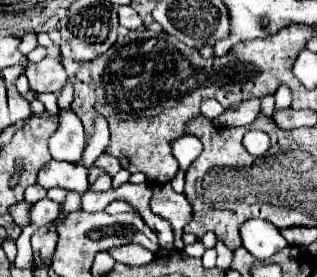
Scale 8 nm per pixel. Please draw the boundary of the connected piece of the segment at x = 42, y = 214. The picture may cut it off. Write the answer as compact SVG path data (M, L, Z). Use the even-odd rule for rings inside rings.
M44 198L36 204L32 204L32 208L30 208L30 226L36 230L36 228L56 220L58 214L60 214L60 204L56 204L50 198Z

